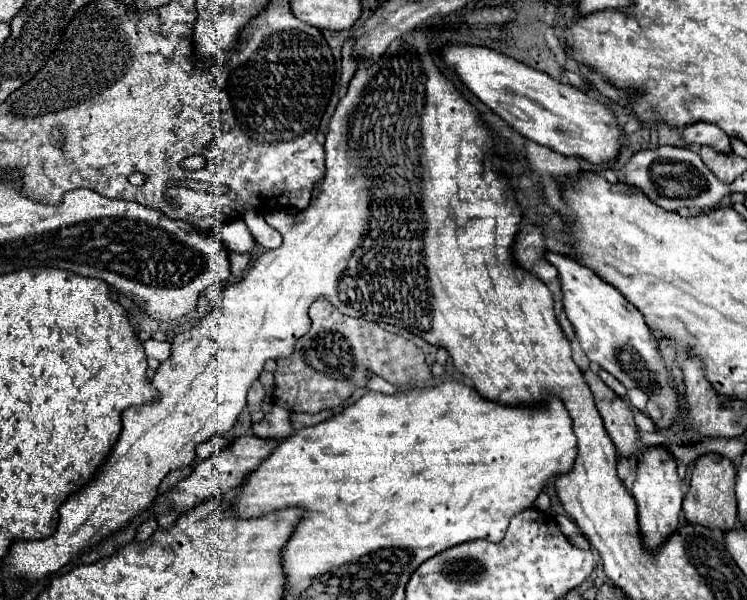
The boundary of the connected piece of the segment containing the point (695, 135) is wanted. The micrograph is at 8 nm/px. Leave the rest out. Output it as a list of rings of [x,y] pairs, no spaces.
[[[695,122],[693,126],[687,126],[683,132],[683,140],[689,146],[709,146],[721,154],[731,152],[731,140],[729,136],[715,124],[707,122]]]

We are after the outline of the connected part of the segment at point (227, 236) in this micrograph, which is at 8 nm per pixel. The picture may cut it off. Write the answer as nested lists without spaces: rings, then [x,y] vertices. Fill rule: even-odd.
[[[235,220],[235,222],[229,222],[227,226],[223,226],[221,238],[229,252],[249,254],[249,256],[259,252],[259,244],[243,220]]]

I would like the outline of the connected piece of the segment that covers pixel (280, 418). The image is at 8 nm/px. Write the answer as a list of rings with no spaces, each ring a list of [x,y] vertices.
[[[273,406],[273,410],[269,414],[265,414],[265,418],[257,424],[251,424],[251,430],[255,436],[261,436],[261,438],[271,438],[271,440],[283,440],[287,436],[293,434],[295,426],[289,418],[289,412],[279,408],[279,406]]]

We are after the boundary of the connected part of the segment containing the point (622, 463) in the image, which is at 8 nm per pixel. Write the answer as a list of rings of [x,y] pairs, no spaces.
[[[635,457],[631,458],[620,458],[617,464],[617,472],[619,478],[621,478],[623,484],[629,492],[633,486],[635,480],[635,468],[637,467],[637,459]]]

